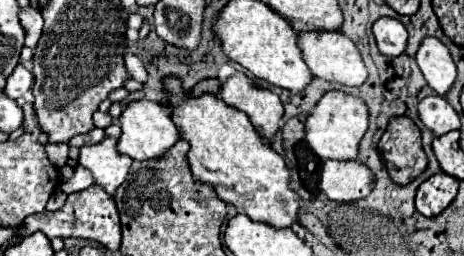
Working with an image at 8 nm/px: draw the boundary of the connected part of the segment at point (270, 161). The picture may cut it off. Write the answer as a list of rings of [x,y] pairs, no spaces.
[[[178,78],[166,80],[166,92],[170,92],[172,118],[182,138],[190,142],[188,160],[194,180],[212,184],[226,204],[236,206],[238,212],[246,212],[256,222],[274,228],[290,228],[298,222],[300,196],[290,188],[284,158],[264,144],[244,112],[212,94],[202,94],[202,98],[186,96]]]

